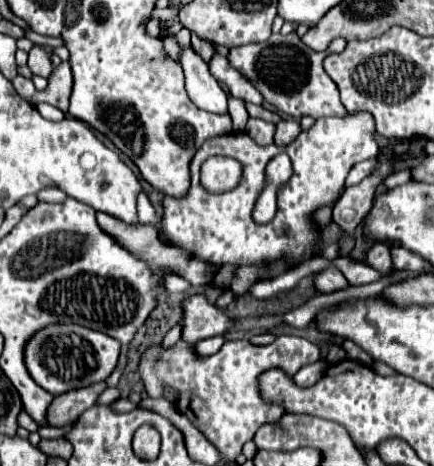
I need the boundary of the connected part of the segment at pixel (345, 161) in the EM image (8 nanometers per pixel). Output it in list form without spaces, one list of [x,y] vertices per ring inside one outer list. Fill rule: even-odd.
[[[351,113],[345,117],[321,117],[315,121],[315,125],[309,131],[301,131],[299,137],[289,143],[289,145],[267,145],[267,147],[259,147],[245,131],[233,131],[227,135],[221,135],[219,139],[207,139],[207,143],[203,143],[203,147],[199,147],[199,151],[195,153],[193,161],[191,161],[191,187],[189,193],[181,199],[175,197],[165,197],[163,199],[163,217],[161,217],[161,235],[165,235],[169,239],[171,245],[185,249],[191,257],[197,257],[201,261],[207,261],[215,267],[225,267],[225,265],[233,265],[233,267],[257,267],[261,271],[265,271],[263,279],[273,279],[269,265],[277,263],[277,261],[285,261],[291,265],[299,265],[303,261],[311,261],[315,257],[315,251],[321,249],[323,245],[327,245],[329,241],[339,243],[343,229],[331,219],[329,225],[319,227],[315,223],[315,213],[327,205],[333,205],[337,201],[337,197],[341,195],[343,187],[345,187],[345,179],[349,175],[349,171],[371,157],[379,155],[379,147],[373,139],[373,131],[375,131],[375,121],[369,113]],[[277,153],[287,153],[291,157],[293,163],[293,177],[289,179],[289,183],[285,185],[285,189],[281,189],[279,193],[279,209],[277,215],[271,223],[267,225],[257,225],[251,219],[251,209],[255,205],[257,195],[263,189],[265,183],[265,165],[269,163],[269,159],[273,159]],[[211,155],[227,155],[233,157],[237,161],[243,163],[243,179],[241,183],[227,193],[219,193],[219,195],[211,195],[207,193],[201,183],[199,183],[199,167],[201,163],[211,157]]]

